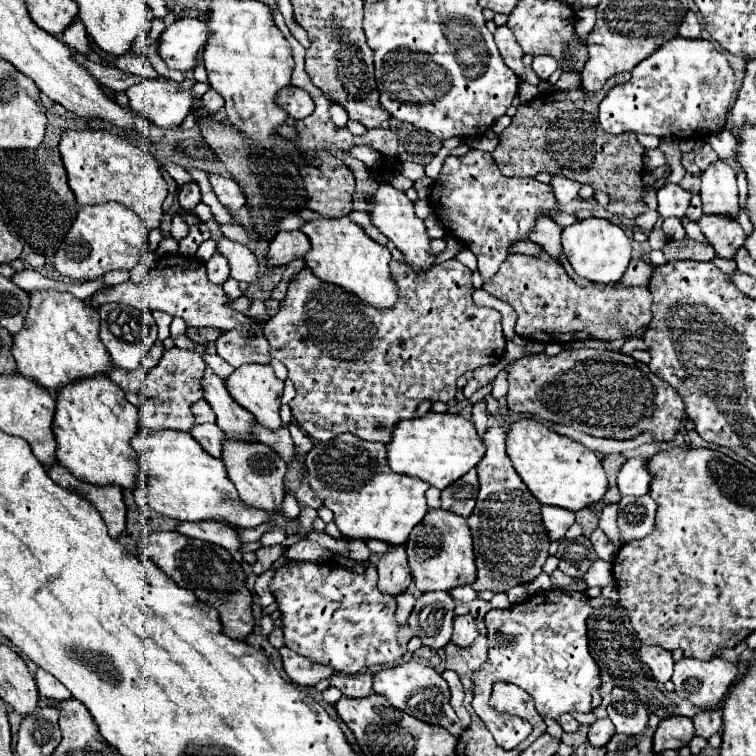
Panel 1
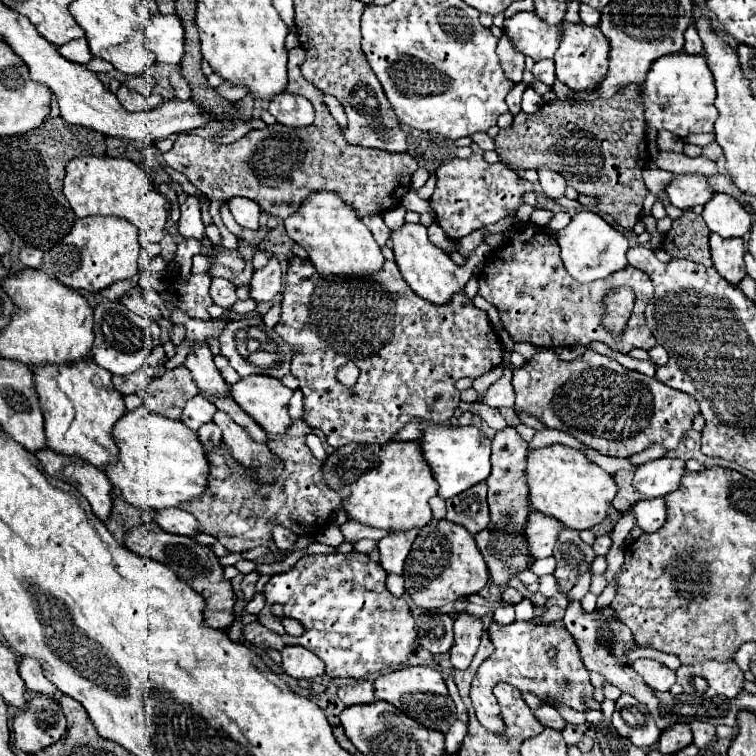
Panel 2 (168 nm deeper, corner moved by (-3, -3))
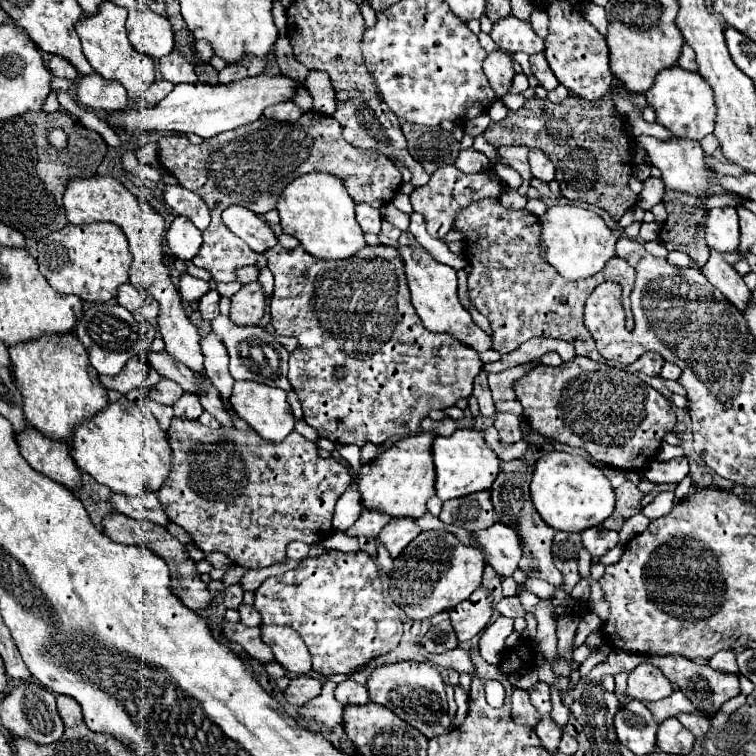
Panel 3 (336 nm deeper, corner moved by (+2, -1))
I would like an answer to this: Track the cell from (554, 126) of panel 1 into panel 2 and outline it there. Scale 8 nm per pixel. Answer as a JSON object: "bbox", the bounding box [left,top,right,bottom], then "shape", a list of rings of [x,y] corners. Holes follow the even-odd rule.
{"bbox":[494,85,650,231],"shape":[[[628,85],[626,91],[618,91],[610,99],[556,99],[544,103],[536,113],[528,115],[520,111],[508,129],[500,129],[494,143],[506,167],[552,167],[578,193],[596,195],[600,199],[598,209],[610,215],[620,227],[630,231],[642,217],[642,201],[648,195],[642,171],[650,155],[646,149],[640,85]]]}

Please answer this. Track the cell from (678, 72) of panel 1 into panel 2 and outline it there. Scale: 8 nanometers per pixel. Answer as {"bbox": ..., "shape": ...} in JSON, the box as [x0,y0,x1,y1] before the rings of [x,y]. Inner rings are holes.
{"bbox":[642,51,718,139],"shape":[[[680,51],[680,55],[664,55],[664,59],[652,63],[652,71],[648,71],[648,79],[642,83],[642,99],[644,119],[658,131],[666,129],[680,139],[692,133],[714,131],[714,123],[718,119],[718,111],[714,107],[716,89],[704,55],[688,55],[686,51]]]}

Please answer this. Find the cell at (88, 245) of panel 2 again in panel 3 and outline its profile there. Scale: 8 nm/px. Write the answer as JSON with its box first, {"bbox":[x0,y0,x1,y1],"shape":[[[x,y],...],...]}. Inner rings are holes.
{"bbox":[37,223,131,303],"shape":[[[113,223],[67,225],[39,241],[37,261],[41,273],[59,293],[71,293],[83,301],[105,303],[117,297],[117,289],[129,281],[131,251],[127,237]]]}

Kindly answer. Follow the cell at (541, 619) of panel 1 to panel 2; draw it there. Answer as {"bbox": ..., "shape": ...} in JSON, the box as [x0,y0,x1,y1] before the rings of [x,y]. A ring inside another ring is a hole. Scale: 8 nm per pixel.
{"bbox":[470,621,594,733],"shape":[[[492,621],[488,633],[494,643],[494,653],[482,663],[470,687],[470,699],[476,709],[476,717],[488,731],[492,733],[506,731],[506,723],[504,719],[498,717],[498,703],[492,693],[496,683],[510,683],[522,693],[536,695],[546,705],[554,705],[554,707],[568,705],[576,711],[590,711],[586,707],[586,699],[594,699],[590,673],[584,667],[580,659],[580,651],[562,621],[554,621],[554,623],[514,621],[508,625],[500,625]],[[550,649],[556,649],[556,657],[548,655]]]}

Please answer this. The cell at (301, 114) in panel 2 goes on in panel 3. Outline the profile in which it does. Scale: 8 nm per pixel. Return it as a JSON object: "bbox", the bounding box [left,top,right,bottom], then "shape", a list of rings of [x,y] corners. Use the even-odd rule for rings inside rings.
{"bbox":[263,101,303,121],"shape":[[[285,101],[285,103],[277,103],[277,105],[269,105],[263,115],[267,119],[275,119],[275,121],[297,121],[303,113],[301,109],[293,103],[293,101]]]}

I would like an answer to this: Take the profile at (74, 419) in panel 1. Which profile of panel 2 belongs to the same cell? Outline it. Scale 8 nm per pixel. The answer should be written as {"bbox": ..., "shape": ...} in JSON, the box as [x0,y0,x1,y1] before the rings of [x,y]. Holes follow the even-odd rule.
{"bbox":[34,359,126,469],"shape":[[[84,359],[68,365],[36,367],[34,377],[40,409],[44,413],[48,447],[66,457],[80,457],[100,469],[110,467],[110,463],[120,457],[112,439],[112,427],[126,413],[124,397],[112,387],[110,371],[104,371],[92,359]]]}

